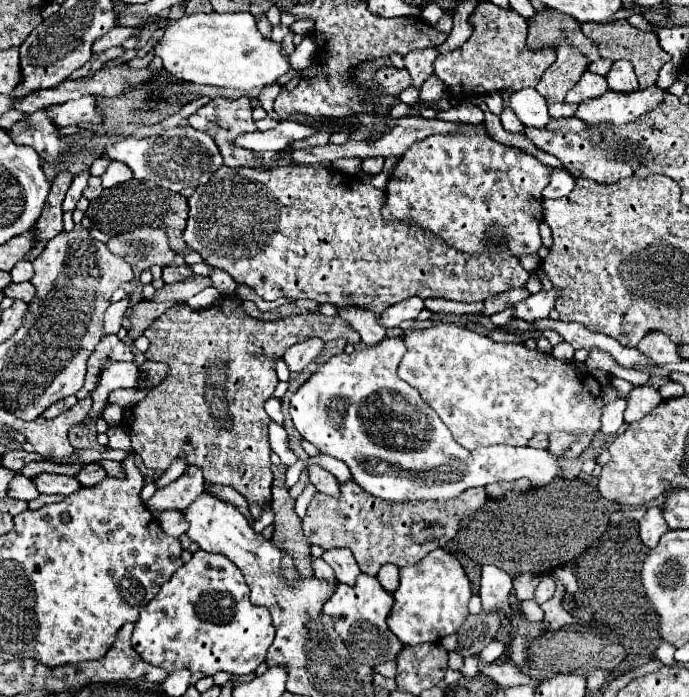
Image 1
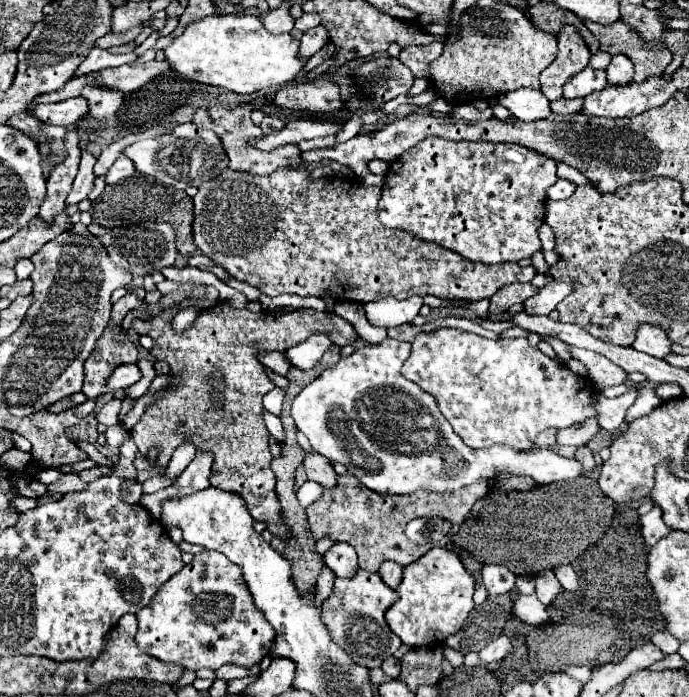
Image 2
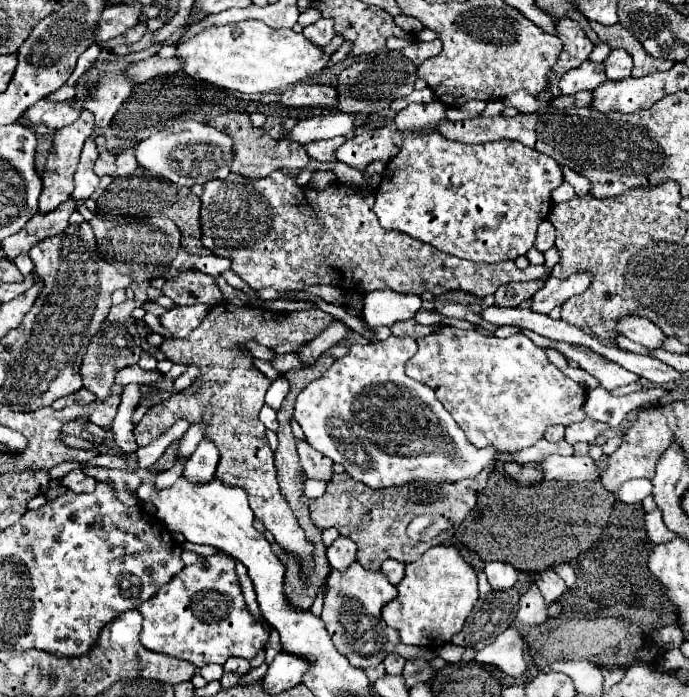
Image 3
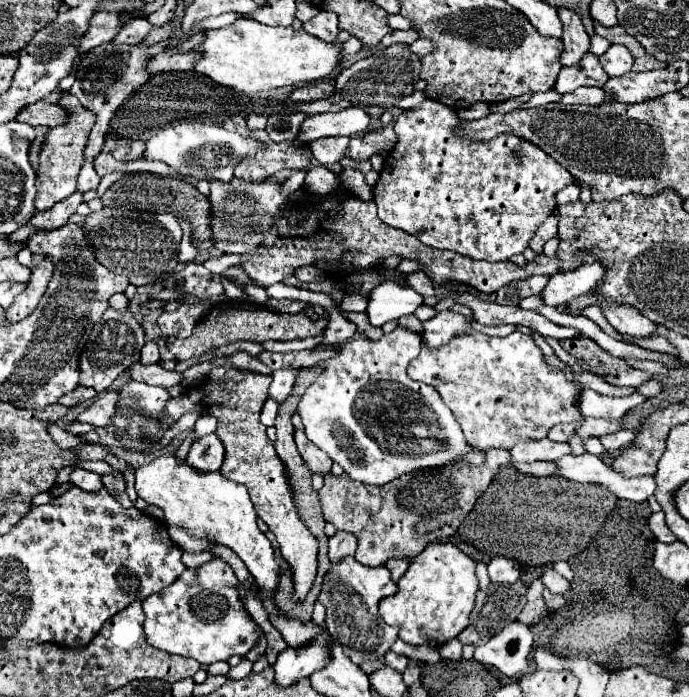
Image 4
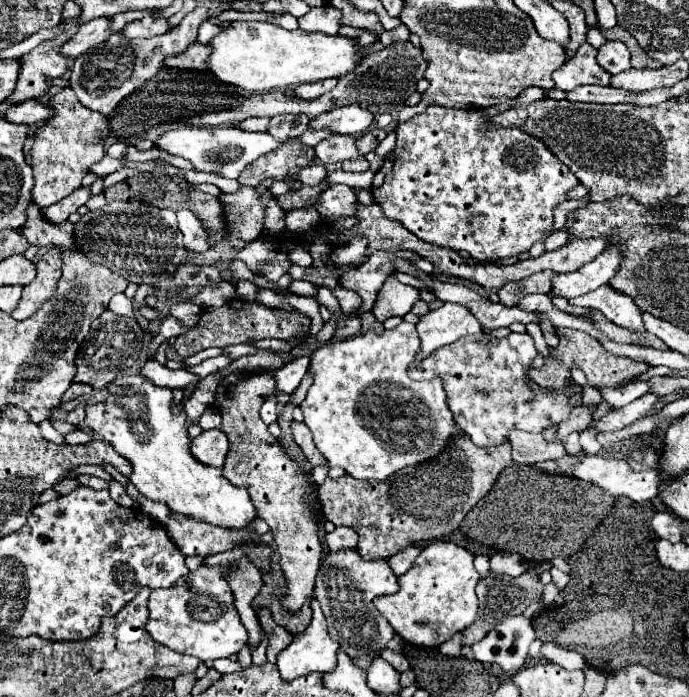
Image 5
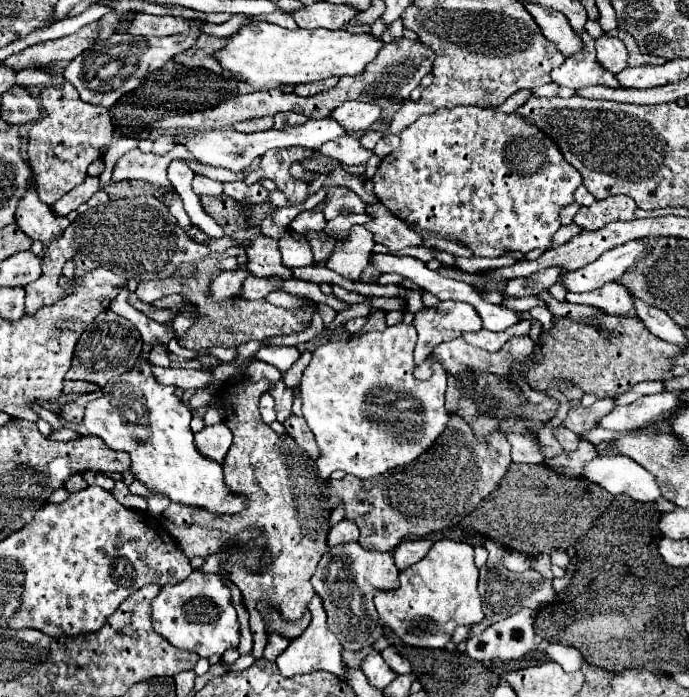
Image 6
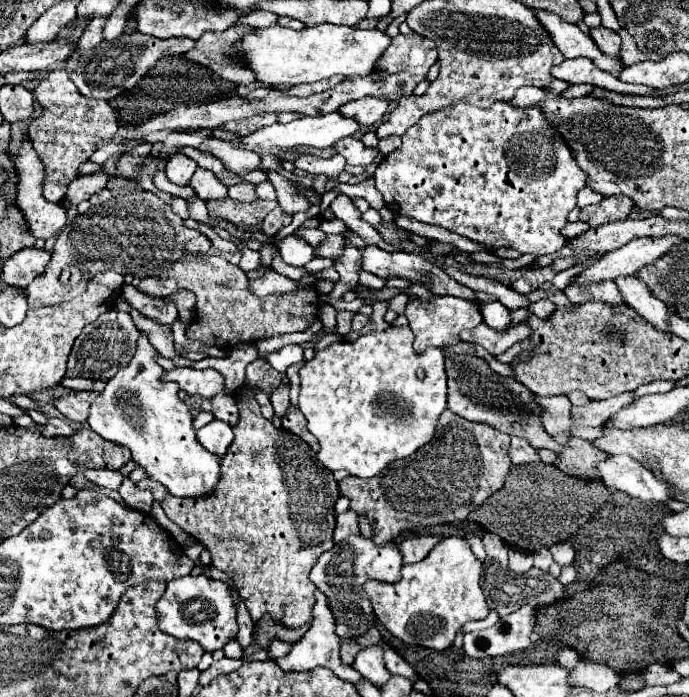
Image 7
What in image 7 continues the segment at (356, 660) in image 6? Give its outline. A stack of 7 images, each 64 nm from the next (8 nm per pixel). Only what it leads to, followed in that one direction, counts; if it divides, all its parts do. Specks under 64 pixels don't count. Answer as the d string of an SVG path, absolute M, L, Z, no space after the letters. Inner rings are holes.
M342 640L342 642L340 642L340 658L342 658L342 662L352 664L356 650L360 650L360 644L356 644L356 642L352 642L352 640Z

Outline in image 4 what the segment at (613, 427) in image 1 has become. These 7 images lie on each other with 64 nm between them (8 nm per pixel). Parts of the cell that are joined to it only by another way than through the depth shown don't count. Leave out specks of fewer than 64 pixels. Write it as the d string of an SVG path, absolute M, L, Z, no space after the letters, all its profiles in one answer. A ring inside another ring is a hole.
M584 390L580 398L580 412L594 418L620 418L626 410L640 406L646 400L642 394L632 394L630 398L606 398L594 390Z

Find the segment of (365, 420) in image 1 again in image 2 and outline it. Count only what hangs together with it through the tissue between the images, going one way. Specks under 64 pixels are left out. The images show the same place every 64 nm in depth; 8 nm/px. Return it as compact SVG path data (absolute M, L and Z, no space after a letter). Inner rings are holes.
M386 338L382 344L376 344L376 346L364 346L364 348L358 348L354 350L350 356L346 358L340 358L334 366L326 368L314 382L310 382L292 402L292 418L296 422L296 428L300 432L306 434L306 438L310 438L310 444L314 448L316 444L316 438L344 438L344 440L350 440L350 438L356 438L356 450L358 450L358 472L354 470L354 474L358 476L358 480L374 490L374 492L380 492L380 494L412 494L416 490L430 490L430 492L446 492L446 490L458 490L460 486L466 486L466 484L472 484L474 480L478 478L496 478L500 472L510 472L510 474L518 474L518 476L532 476L538 484L550 484L550 482L562 482L562 480L574 480L578 476L584 476L584 466L580 460L576 458L564 458L564 456L558 456L550 450L528 450L528 452L518 452L514 448L508 448L508 446L492 446L492 448L482 448L482 450L472 450L470 446L466 446L462 442L462 438L452 430L452 426L448 424L448 420L444 418L444 414L440 412L438 404L436 404L436 398L428 392L424 392L416 382L412 380L404 380L400 368L402 364L408 360L410 356L410 350L412 350L412 344L410 342L400 342L400 340L392 340L392 338Z

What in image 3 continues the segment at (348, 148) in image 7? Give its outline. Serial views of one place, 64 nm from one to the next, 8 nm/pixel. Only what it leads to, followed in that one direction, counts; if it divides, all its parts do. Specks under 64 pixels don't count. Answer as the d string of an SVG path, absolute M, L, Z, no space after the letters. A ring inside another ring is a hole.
M338 136L338 138L330 138L330 140L316 140L312 144L306 146L306 152L316 158L318 162L336 162L334 152L346 142L346 138Z

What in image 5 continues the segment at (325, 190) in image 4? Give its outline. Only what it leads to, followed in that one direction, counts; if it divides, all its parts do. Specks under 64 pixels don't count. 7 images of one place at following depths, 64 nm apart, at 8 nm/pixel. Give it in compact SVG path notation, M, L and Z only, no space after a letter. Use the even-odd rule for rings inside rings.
M316 164L306 166L306 168L302 168L302 170L298 172L298 180L300 180L302 184L310 184L310 186L320 184L324 178L326 178L326 168L324 168L324 166L316 166Z

